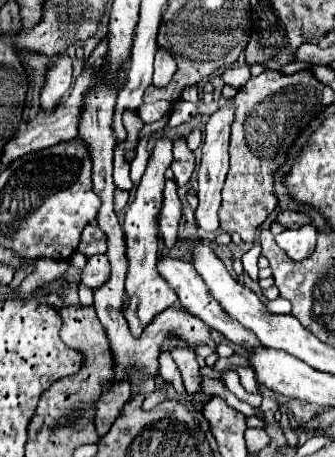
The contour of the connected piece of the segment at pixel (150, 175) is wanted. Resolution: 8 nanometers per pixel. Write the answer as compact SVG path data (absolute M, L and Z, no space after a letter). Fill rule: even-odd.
M159 137L155 141L155 147L151 151L147 169L143 173L141 185L135 191L135 199L129 205L127 213L125 213L125 247L127 247L127 263L129 263L129 271L127 271L127 281L125 281L125 289L127 289L127 297L129 297L129 305L123 311L131 333L137 337L143 333L145 325L149 325L149 321L153 321L153 317L157 317L157 313L165 311L167 307L171 307L177 301L177 293L175 289L171 289L171 285L157 273L157 215L159 209L163 205L163 185L165 185L165 171L171 167L173 161L173 153L171 153L173 141L169 137Z

